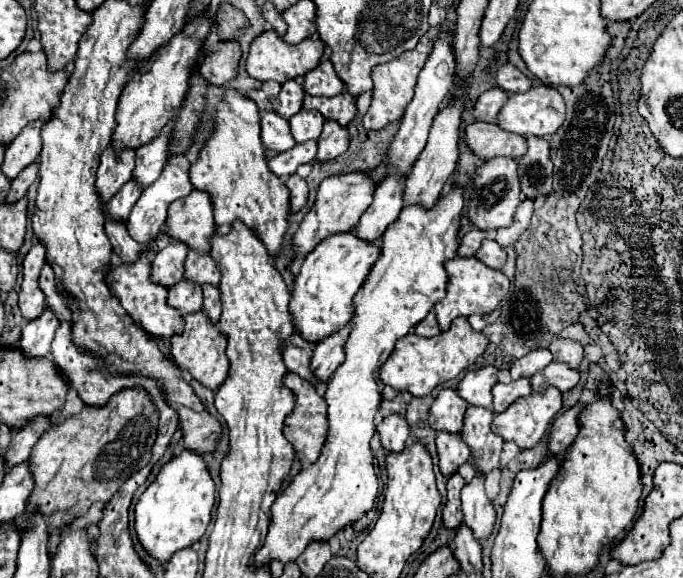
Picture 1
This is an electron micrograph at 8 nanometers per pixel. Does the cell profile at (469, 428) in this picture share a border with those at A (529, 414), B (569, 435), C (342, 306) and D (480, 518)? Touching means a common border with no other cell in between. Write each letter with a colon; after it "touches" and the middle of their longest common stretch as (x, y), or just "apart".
A: touches (496, 432)
B: apart
C: apart
D: touches (480, 470)

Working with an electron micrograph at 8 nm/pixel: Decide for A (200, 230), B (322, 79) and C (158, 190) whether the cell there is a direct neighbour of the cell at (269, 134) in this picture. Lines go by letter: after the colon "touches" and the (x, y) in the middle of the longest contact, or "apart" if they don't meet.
A: apart
B: apart
C: apart

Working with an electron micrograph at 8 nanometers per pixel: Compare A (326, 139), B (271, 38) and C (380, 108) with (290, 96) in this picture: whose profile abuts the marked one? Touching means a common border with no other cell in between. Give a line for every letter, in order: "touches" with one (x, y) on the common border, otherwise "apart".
A: apart
B: touches (291, 79)
C: apart

